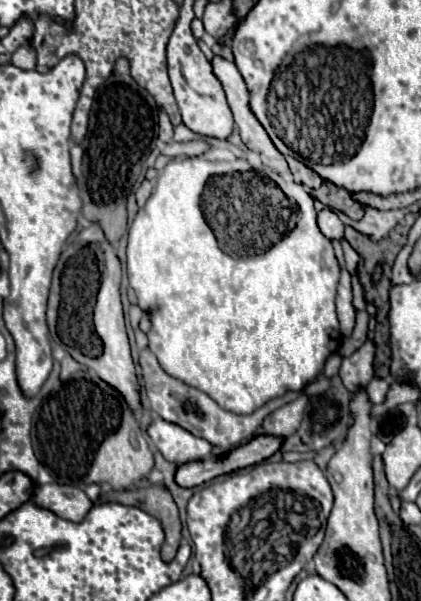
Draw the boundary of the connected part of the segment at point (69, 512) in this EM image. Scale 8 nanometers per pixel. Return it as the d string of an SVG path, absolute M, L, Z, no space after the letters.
M34 484L30 500L36 506L46 508L54 512L56 516L66 518L70 522L80 522L92 506L84 490L76 486L62 486L62 484L44 484L44 486Z

